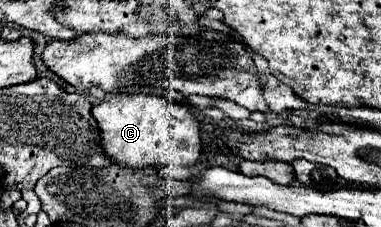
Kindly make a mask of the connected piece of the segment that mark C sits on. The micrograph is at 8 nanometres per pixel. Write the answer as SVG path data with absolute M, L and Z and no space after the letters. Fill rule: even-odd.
M111 95L91 109L99 131L101 149L117 165L129 169L169 165L189 167L199 161L201 155L201 129L199 121L189 113L189 107L173 105L163 95Z

